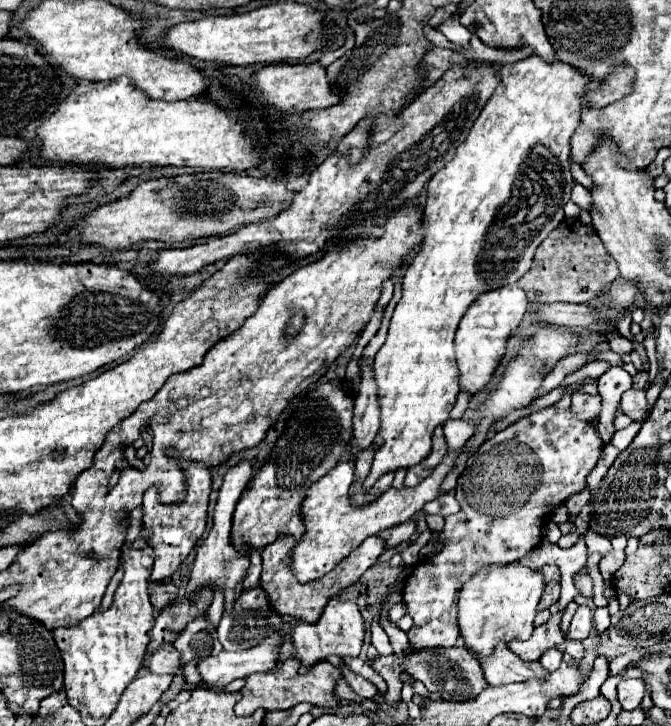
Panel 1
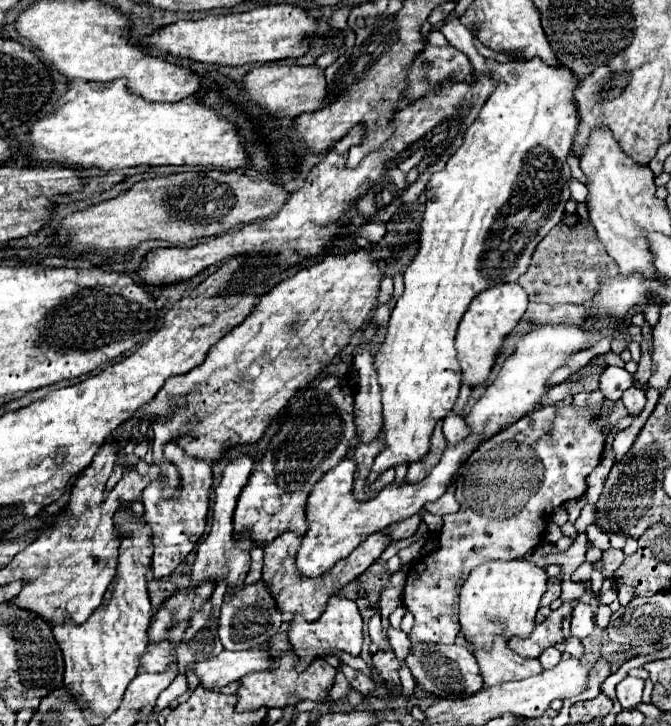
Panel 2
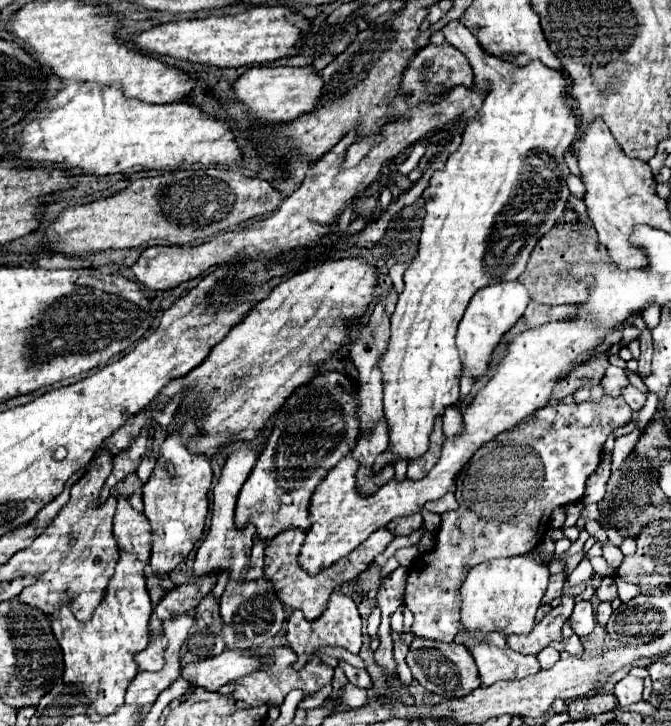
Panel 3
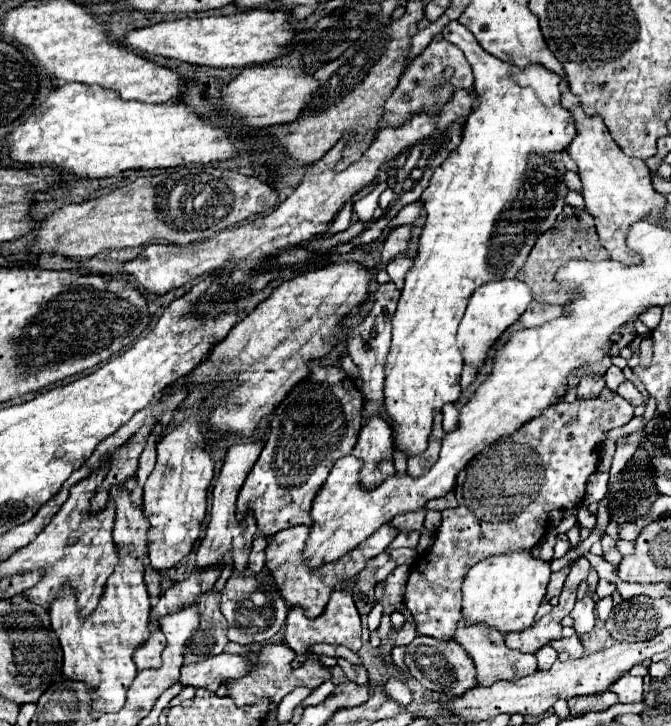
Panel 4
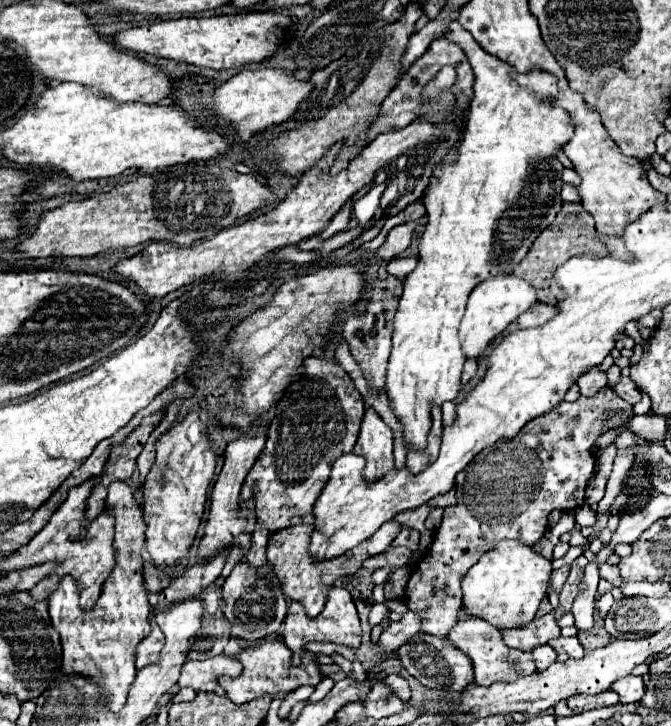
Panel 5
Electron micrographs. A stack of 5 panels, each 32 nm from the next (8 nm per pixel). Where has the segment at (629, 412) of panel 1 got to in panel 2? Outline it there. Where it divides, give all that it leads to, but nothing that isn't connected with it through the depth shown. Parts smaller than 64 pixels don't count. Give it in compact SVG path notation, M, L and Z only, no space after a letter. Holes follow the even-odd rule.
M628 388L624 394L622 394L622 404L624 408L628 410L630 416L640 416L640 412L644 410L644 404L646 404L646 396L644 396L644 390L640 388Z

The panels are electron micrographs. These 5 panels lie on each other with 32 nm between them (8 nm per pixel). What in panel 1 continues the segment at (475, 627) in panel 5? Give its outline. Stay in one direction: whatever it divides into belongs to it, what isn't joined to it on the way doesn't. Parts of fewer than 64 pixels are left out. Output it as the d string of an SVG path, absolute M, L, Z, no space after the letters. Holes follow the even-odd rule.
M498 644L496 652L492 656L478 656L478 662L484 670L486 682L490 686L504 686L512 682L526 682L526 680L544 680L548 676L548 670L544 670L538 662L536 664L524 664L518 656L514 656L512 650L508 650L506 644Z

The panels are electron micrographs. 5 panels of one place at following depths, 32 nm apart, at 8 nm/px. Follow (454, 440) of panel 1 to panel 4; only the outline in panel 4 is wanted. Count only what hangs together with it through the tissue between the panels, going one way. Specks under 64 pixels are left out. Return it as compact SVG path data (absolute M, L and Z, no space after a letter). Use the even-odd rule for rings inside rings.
M446 404L442 408L442 414L444 414L444 432L452 432L458 428L458 410L454 404Z

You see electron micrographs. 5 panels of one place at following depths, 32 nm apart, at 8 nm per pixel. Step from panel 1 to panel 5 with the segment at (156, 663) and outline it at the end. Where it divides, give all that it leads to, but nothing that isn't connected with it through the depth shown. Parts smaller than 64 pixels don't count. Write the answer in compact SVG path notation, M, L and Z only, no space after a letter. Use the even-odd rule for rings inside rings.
M154 626L154 630L150 632L150 638L146 638L142 646L136 650L136 666L144 668L150 664L156 664L162 646L164 646L164 634L160 632L158 626Z

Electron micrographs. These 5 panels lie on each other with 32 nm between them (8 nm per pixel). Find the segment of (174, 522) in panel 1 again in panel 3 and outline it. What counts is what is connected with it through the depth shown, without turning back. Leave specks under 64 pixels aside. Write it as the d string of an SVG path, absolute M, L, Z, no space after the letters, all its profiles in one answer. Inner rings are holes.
M188 420L182 430L170 434L164 444L160 446L160 462L156 464L156 472L150 476L150 480L144 484L142 500L144 500L144 516L152 526L152 572L156 576L172 572L194 548L194 544L200 540L206 524L208 514L208 490L212 484L212 466L208 458L200 454L190 454L184 446L184 442L194 440L196 434L196 420ZM166 464L172 464L176 474L170 478L166 472Z

